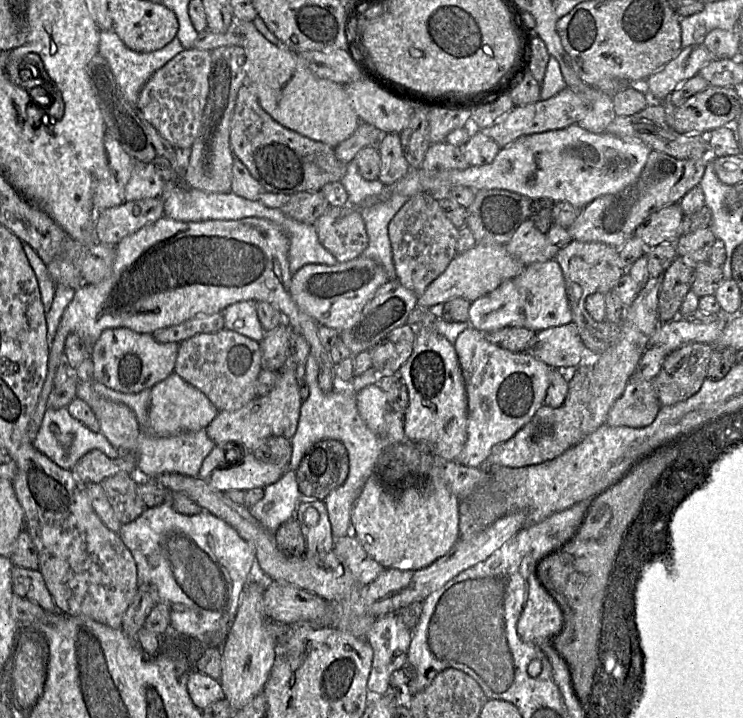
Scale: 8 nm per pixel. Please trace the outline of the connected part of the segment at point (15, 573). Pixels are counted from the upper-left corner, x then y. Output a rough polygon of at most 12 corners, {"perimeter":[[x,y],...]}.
{"perimeter":[[13,565],[14,595],[57,612],[39,570]]}

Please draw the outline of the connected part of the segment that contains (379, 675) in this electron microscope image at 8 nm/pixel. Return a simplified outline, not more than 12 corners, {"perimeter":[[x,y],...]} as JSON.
{"perimeter":[[395,614],[376,618],[367,687],[387,694],[407,661],[412,630]]}

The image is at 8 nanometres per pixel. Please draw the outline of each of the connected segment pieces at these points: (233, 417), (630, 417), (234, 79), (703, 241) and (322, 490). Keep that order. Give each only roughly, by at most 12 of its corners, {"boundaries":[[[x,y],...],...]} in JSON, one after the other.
{"boundaries":[[[289,359],[268,394],[219,411],[205,428],[215,445],[254,451],[290,440],[302,404]],[[634,380],[606,424],[643,428],[660,407],[653,380]],[[241,46],[210,51],[209,93],[184,168],[195,189],[231,191],[230,122],[247,77]],[[709,227],[680,236],[677,257],[705,262],[716,238]],[[313,444],[296,469],[302,498],[324,500],[349,473],[344,444]]]}

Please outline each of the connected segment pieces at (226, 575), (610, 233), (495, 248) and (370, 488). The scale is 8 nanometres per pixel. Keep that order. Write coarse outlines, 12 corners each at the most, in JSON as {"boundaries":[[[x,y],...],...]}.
{"boundaries":[[[206,510],[118,536],[186,638],[229,632],[254,549]],[[652,150],[638,180],[586,205],[572,240],[620,249],[699,186],[708,158]],[[477,243],[418,297],[428,309],[473,302],[525,266],[505,245]],[[379,471],[351,533],[384,568],[419,570],[459,540],[443,481]]]}

